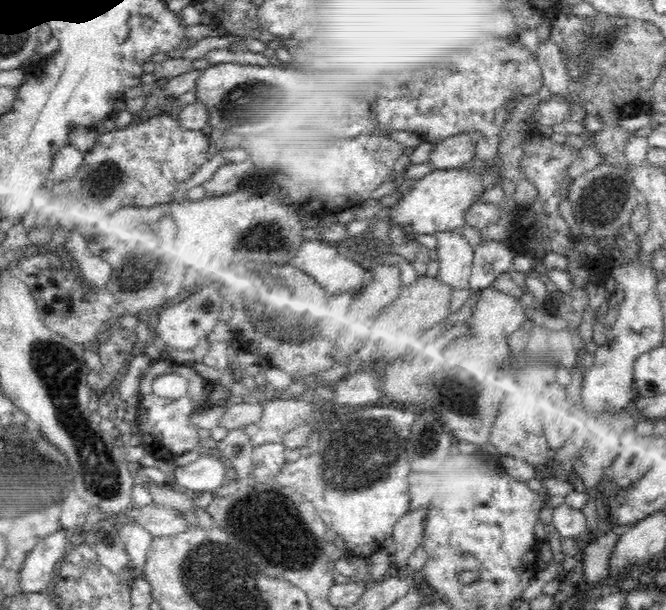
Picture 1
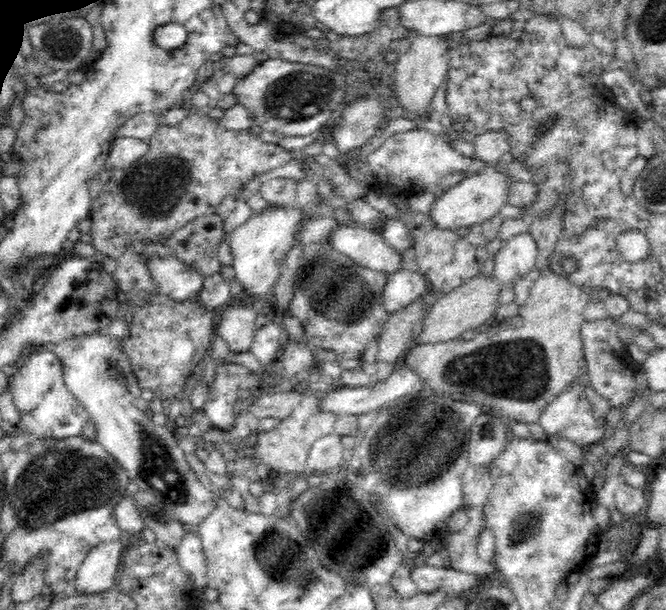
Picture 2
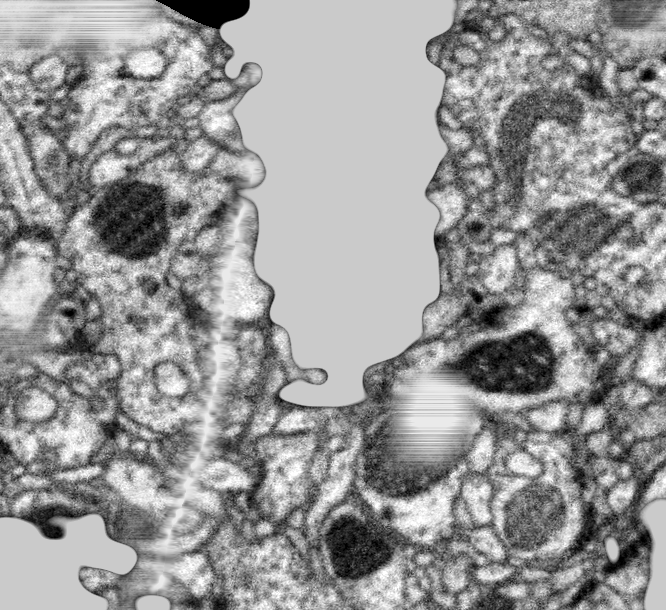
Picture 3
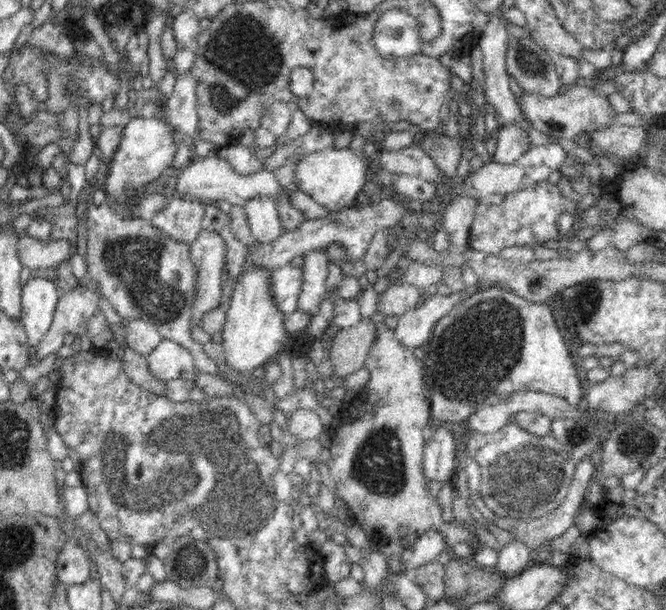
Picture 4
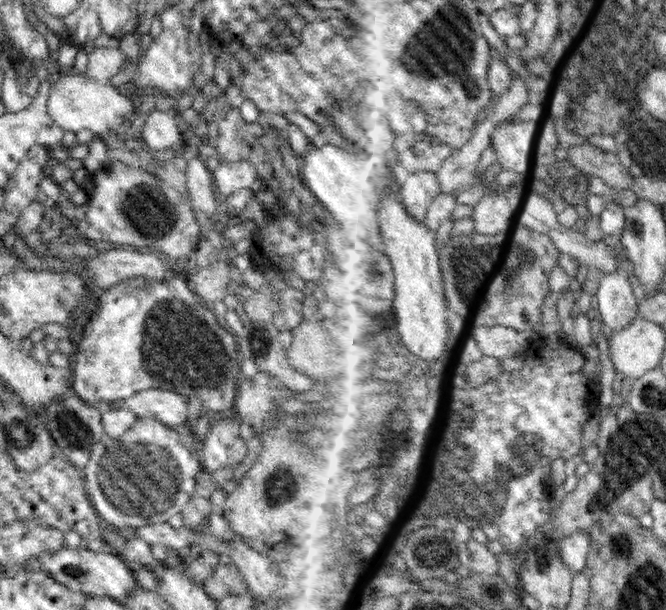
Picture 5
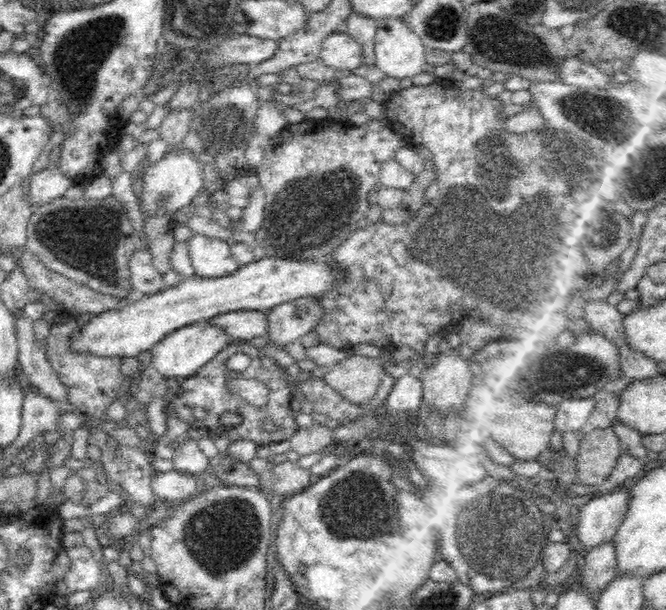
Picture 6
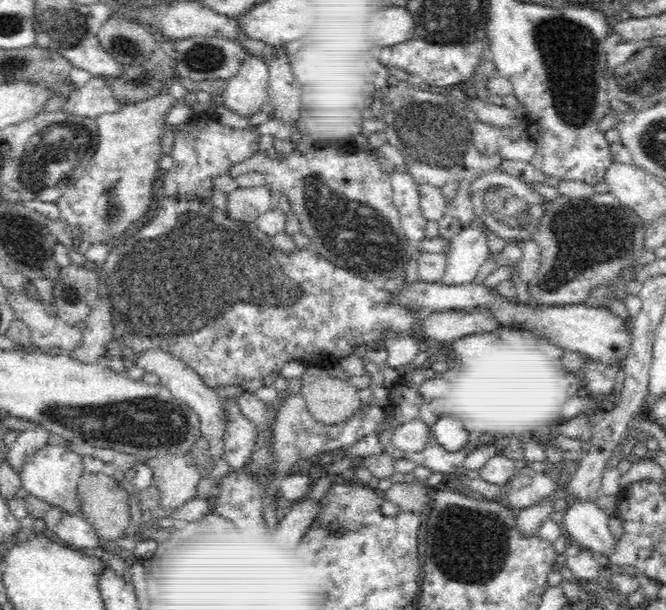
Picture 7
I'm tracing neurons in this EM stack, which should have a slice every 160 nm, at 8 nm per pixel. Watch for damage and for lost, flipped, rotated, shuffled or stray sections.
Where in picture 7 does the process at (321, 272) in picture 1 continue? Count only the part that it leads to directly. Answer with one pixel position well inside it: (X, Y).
(463, 256)

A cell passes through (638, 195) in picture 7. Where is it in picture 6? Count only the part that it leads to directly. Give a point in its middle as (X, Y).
(50, 184)

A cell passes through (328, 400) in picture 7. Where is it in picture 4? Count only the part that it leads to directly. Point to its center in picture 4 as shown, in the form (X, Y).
(349, 348)

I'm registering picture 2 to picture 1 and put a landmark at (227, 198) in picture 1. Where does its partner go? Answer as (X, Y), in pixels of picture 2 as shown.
(293, 188)

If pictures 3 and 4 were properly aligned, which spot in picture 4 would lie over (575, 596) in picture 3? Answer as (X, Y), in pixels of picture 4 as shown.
(604, 524)

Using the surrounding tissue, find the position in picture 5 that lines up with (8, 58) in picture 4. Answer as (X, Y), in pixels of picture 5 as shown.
(660, 65)

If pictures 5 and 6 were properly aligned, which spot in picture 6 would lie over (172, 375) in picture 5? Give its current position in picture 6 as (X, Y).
(389, 509)

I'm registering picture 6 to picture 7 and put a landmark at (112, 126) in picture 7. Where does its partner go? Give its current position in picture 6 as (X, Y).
(537, 94)

